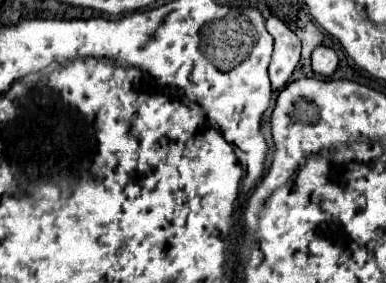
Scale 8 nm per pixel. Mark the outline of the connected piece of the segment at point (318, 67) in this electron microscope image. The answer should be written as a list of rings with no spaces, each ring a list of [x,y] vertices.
[[[317,46],[311,56],[311,66],[321,76],[331,76],[337,68],[337,54],[329,46]]]

